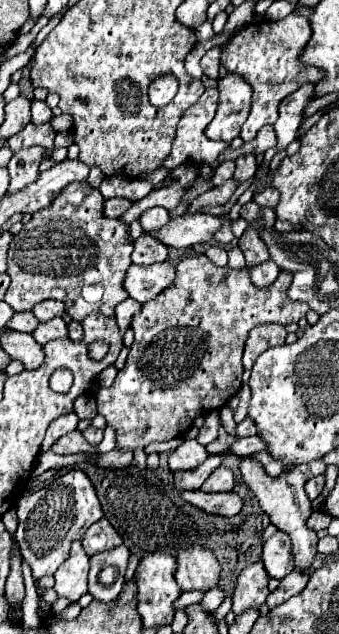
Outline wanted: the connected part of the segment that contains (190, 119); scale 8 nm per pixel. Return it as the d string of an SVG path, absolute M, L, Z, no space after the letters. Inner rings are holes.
M205 89L193 107L189 107L177 125L177 137L173 141L171 155L163 161L163 167L175 169L183 163L215 163L217 155L229 145L223 141L211 141L203 129L211 123L217 111L217 89Z

